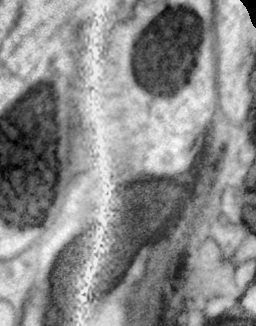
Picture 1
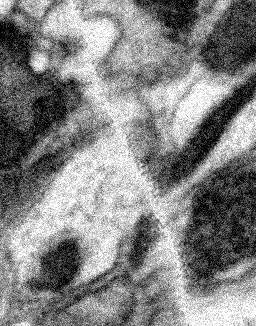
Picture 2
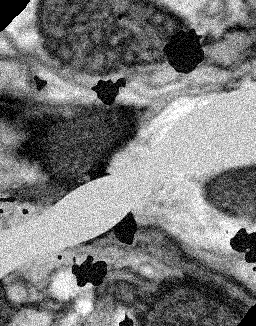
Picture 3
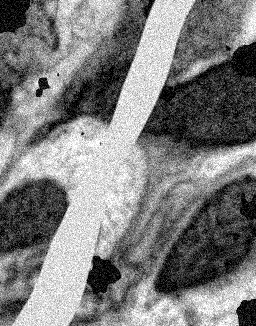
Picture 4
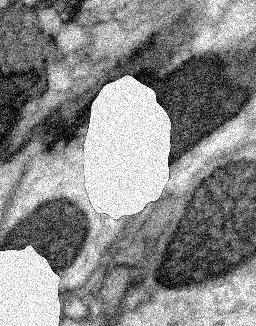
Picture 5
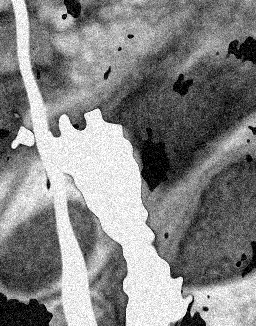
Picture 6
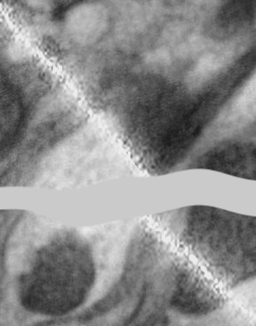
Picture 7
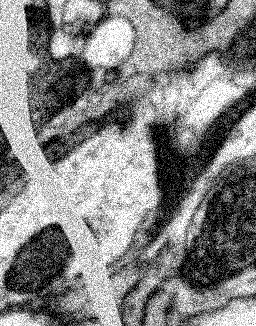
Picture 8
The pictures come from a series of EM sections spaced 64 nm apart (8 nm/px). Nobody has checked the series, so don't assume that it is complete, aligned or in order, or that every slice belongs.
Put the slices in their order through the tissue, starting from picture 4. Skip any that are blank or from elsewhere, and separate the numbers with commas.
4, 1, 5, 6, 3, 7, 8, 2

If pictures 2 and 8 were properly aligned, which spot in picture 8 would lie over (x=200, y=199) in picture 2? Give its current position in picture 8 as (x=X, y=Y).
(x=211, y=204)

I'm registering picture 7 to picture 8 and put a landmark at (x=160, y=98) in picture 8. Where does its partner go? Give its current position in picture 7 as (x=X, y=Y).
(x=145, y=74)

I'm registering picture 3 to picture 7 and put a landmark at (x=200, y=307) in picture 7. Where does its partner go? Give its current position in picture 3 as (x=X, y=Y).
(x=177, y=21)

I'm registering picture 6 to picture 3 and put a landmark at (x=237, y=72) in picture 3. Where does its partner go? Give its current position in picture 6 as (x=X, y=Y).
(x=109, y=295)

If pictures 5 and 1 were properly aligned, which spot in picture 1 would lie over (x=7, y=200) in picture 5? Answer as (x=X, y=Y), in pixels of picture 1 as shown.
(x=217, y=64)

